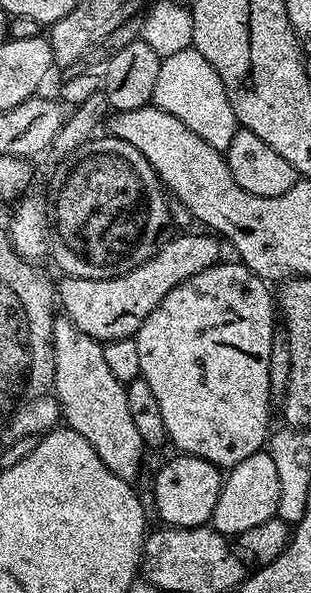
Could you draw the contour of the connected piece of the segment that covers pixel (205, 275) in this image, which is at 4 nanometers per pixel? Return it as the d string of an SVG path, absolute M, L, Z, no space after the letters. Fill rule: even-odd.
M221 262L174 286L136 331L140 375L150 390L154 390L154 398L158 398L162 422L166 422L171 447L176 447L177 453L197 456L227 470L265 447L274 403L270 386L270 342L272 323L278 320L274 292L268 288L271 287L245 264Z

